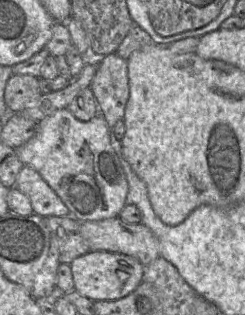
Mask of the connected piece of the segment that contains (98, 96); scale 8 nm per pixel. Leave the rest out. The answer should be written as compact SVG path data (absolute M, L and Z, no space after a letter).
M116 53L96 58L97 70L89 85L109 127L124 118L129 98L127 60Z

